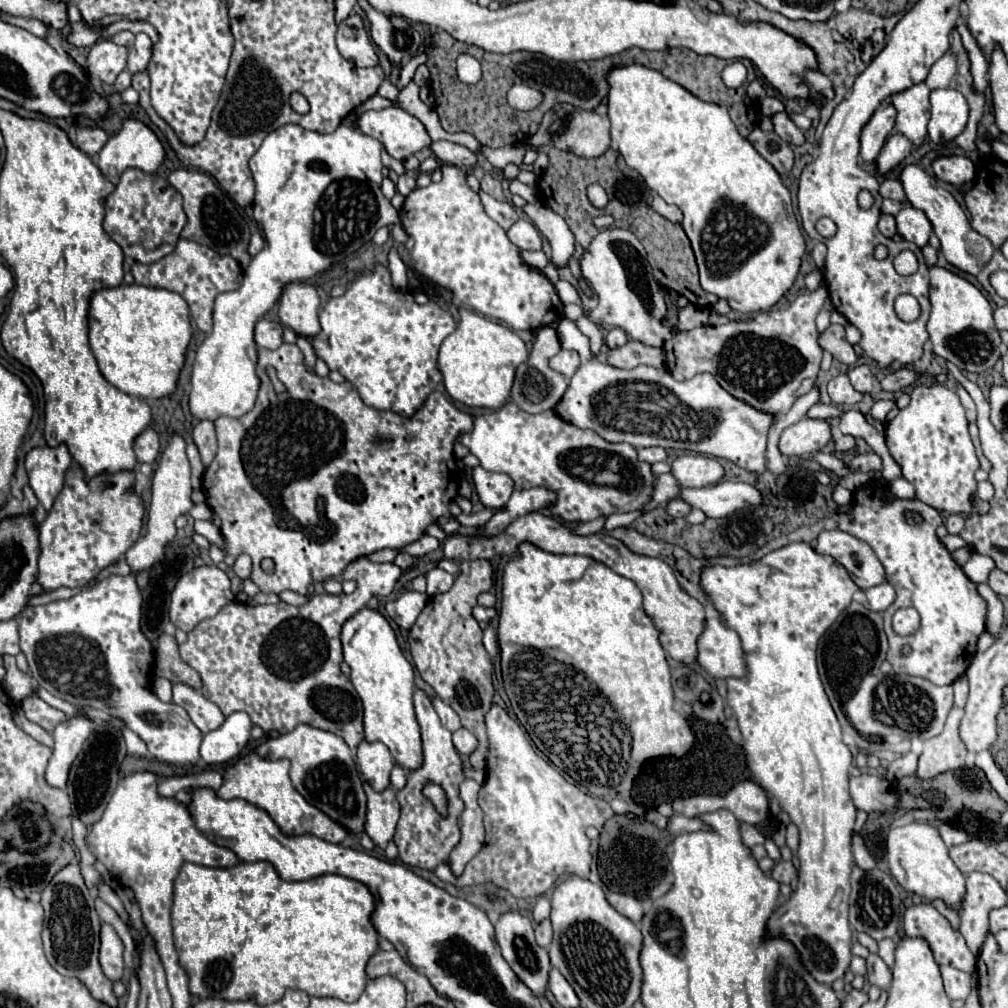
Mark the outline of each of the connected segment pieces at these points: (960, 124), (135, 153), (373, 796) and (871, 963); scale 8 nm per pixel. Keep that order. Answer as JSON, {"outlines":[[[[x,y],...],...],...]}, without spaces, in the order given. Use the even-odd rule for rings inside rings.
{"outlines":[[[[954,88],[932,90],[930,94],[932,118],[928,122],[928,134],[932,142],[946,142],[956,138],[968,120],[966,98]]],[[[128,118],[128,120],[124,120],[122,128],[112,138],[108,138],[106,146],[98,152],[98,168],[110,182],[118,184],[118,180],[126,168],[136,166],[144,172],[156,172],[164,164],[164,158],[166,158],[166,152],[164,152],[162,142],[158,140],[158,136],[144,122],[140,122],[136,118]]],[[[367,783],[363,788],[367,796],[364,832],[372,838],[378,848],[386,848],[386,844],[394,838],[400,816],[400,806],[396,802],[394,790],[386,788],[384,792],[374,792]]],[[[870,954],[866,958],[866,964],[868,964],[868,974],[866,974],[868,982],[874,984],[874,986],[878,986],[878,988],[882,988],[882,990],[888,990],[888,986],[892,982],[892,972],[882,962],[882,958],[878,954]]]]}

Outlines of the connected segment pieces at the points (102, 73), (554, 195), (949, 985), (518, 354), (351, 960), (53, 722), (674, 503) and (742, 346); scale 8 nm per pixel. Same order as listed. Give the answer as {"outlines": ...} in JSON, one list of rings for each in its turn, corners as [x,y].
{"outlines":[[[[98,40],[88,54],[88,70],[102,82],[112,84],[116,76],[126,68],[128,50],[116,46],[112,40]]],[[[550,148],[548,156],[550,156],[550,164],[540,180],[542,200],[566,220],[568,228],[572,230],[576,242],[582,244],[582,248],[586,248],[592,240],[592,202],[586,198],[586,188],[590,184],[600,184],[608,194],[608,206],[604,208],[604,214],[614,216],[616,220],[614,226],[632,230],[642,242],[642,246],[646,248],[654,266],[660,268],[664,274],[668,272],[668,268],[678,272],[670,276],[666,274],[668,288],[686,296],[692,304],[700,308],[704,308],[704,304],[710,304],[708,298],[704,298],[706,292],[698,284],[698,266],[696,266],[688,236],[684,234],[682,226],[668,222],[666,218],[662,218],[660,214],[652,210],[652,190],[646,186],[642,176],[638,176],[638,172],[630,170],[624,164],[618,150],[608,148],[600,158],[580,158],[580,156],[574,156],[572,152]]],[[[940,966],[944,978],[944,990],[950,1000],[966,1000],[972,992],[972,976],[954,968],[954,966]]],[[[462,308],[460,310],[460,324],[458,324],[458,328],[440,346],[438,366],[440,366],[442,376],[444,376],[444,386],[446,386],[448,394],[454,400],[458,400],[458,402],[462,402],[466,406],[472,406],[472,408],[496,410],[496,408],[500,408],[500,406],[504,406],[508,402],[510,388],[512,388],[512,382],[514,382],[514,372],[516,372],[518,364],[526,362],[526,356],[528,356],[526,344],[512,328]]],[[[238,862],[232,868],[184,864],[174,880],[174,946],[196,998],[254,1000],[258,1006],[266,1006],[278,1002],[288,988],[298,988],[308,996],[334,996],[354,1002],[368,982],[366,962],[378,950],[378,934],[370,924],[372,910],[374,898],[368,888],[338,874],[286,882],[270,862]]],[[[28,696],[26,700],[22,700],[20,706],[22,706],[26,718],[30,722],[42,726],[46,732],[52,732],[62,720],[66,720],[66,714],[62,710],[52,708],[50,704],[40,700],[38,696]]],[[[674,498],[674,500],[668,502],[668,514],[672,514],[674,518],[684,518],[690,510],[692,510],[692,506],[686,504],[686,502],[680,500],[680,498]]],[[[820,286],[816,292],[800,294],[784,310],[760,312],[756,318],[734,320],[724,326],[700,326],[688,332],[676,332],[662,346],[668,362],[666,368],[676,380],[710,372],[732,396],[774,416],[784,416],[794,400],[814,386],[820,372],[822,348],[816,342],[818,330],[814,320],[826,300],[828,292]]]]}

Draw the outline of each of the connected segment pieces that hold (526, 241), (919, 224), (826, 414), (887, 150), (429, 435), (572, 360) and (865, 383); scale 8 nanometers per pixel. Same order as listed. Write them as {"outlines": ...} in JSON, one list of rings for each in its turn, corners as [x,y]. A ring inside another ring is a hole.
{"outlines":[[[[518,220],[506,234],[520,250],[542,250],[542,236],[532,222]]],[[[906,204],[898,214],[896,214],[896,228],[898,234],[908,240],[914,242],[918,248],[928,244],[928,236],[932,234],[932,224],[926,218],[926,214],[922,210],[912,208],[910,204]]],[[[818,402],[818,404],[814,404],[810,410],[808,410],[808,416],[810,418],[832,418],[832,416],[840,416],[842,414],[842,410],[840,408],[836,408],[836,406],[826,406],[826,404],[822,404],[822,402]]],[[[902,134],[890,136],[886,146],[882,148],[878,160],[876,160],[878,170],[884,174],[884,172],[892,170],[894,166],[902,164],[904,158],[910,154],[910,150],[912,150],[912,144],[910,144],[910,140],[906,140],[906,136],[902,136]]],[[[282,344],[276,350],[258,350],[258,364],[256,364],[256,374],[260,378],[260,390],[258,390],[258,400],[254,404],[254,408],[240,418],[230,418],[230,416],[220,416],[214,424],[216,424],[216,434],[218,434],[218,452],[214,462],[206,468],[204,472],[204,482],[202,482],[202,492],[206,496],[206,504],[220,516],[222,526],[222,538],[224,538],[224,548],[226,548],[226,564],[232,566],[232,562],[236,560],[238,554],[248,554],[252,558],[252,574],[250,580],[266,594],[274,592],[280,594],[282,590],[294,590],[298,594],[306,594],[310,584],[316,582],[324,582],[328,578],[338,578],[344,568],[353,560],[363,555],[370,555],[370,552],[376,552],[380,548],[402,548],[414,540],[418,540],[426,526],[436,522],[438,518],[448,518],[450,516],[450,502],[458,496],[458,472],[456,472],[456,456],[454,456],[454,444],[458,442],[458,436],[462,436],[462,432],[470,432],[470,428],[474,428],[474,420],[470,414],[460,412],[442,392],[434,390],[428,398],[426,404],[422,404],[422,408],[418,408],[418,412],[414,412],[414,416],[410,416],[410,420],[402,420],[402,416],[398,416],[396,412],[382,412],[378,408],[370,408],[366,406],[354,384],[350,384],[348,380],[342,384],[336,384],[328,378],[318,376],[316,372],[310,372],[304,364],[304,354],[300,352],[300,348],[296,344]],[[266,366],[274,366],[278,380],[284,382],[286,392],[276,394],[264,368]],[[380,438],[382,442],[376,446],[374,440]],[[262,558],[272,558],[276,562],[276,572],[274,574],[264,574],[260,570],[260,560]]],[[[564,348],[550,360],[550,366],[552,366],[556,372],[564,374],[566,378],[570,378],[570,376],[576,372],[578,364],[580,364],[578,352],[574,352],[574,350],[564,350]]],[[[858,364],[858,366],[854,366],[854,368],[848,372],[848,376],[850,376],[852,386],[854,386],[858,392],[864,394],[864,392],[870,392],[870,390],[872,390],[874,374],[872,374],[870,366],[866,366],[866,364]]]]}

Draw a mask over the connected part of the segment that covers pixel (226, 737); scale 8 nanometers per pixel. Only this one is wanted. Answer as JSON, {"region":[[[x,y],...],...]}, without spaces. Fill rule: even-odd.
{"region":[[[232,712],[224,724],[204,734],[200,744],[200,758],[206,764],[224,764],[238,758],[250,740],[250,716],[246,712]]]}

